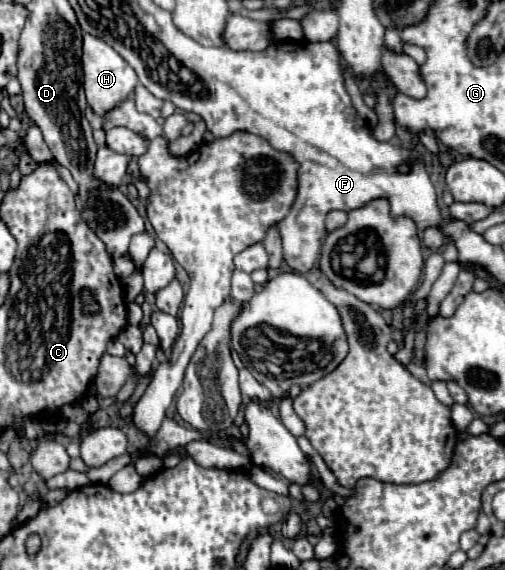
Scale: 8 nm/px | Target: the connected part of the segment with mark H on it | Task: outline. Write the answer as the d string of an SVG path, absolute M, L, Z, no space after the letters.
M84 34L84 54L82 54L82 68L84 68L84 90L88 106L98 114L104 116L108 110L116 108L124 98L128 98L134 92L134 86L138 82L136 72L126 64L126 60L110 48L104 40Z

